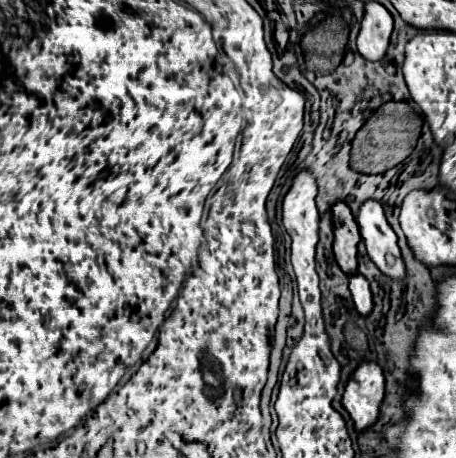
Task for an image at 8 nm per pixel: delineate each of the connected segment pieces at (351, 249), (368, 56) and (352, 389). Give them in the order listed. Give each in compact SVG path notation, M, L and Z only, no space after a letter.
M342 201L332 207L332 217L334 217L334 257L346 275L358 273L356 247L360 243L360 229L348 205Z
M374 1L366 3L366 13L358 33L358 53L366 61L384 59L390 45L392 29L394 29L392 15L380 3Z
M362 363L352 373L342 397L342 405L350 413L358 433L366 431L370 425L378 421L384 391L386 381L382 369L376 363Z

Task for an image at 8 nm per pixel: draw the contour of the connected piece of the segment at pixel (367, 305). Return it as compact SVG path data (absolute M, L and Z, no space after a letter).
M352 275L350 277L350 291L352 291L352 299L354 299L358 313L362 317L368 317L368 313L372 313L372 307L374 307L368 281L362 275Z

